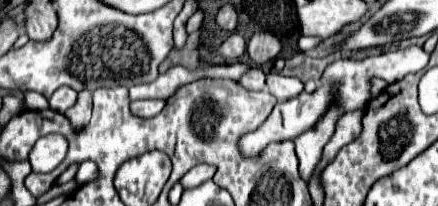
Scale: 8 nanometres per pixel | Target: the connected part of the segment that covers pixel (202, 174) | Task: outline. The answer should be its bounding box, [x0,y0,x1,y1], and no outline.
[180,165,216,189]

